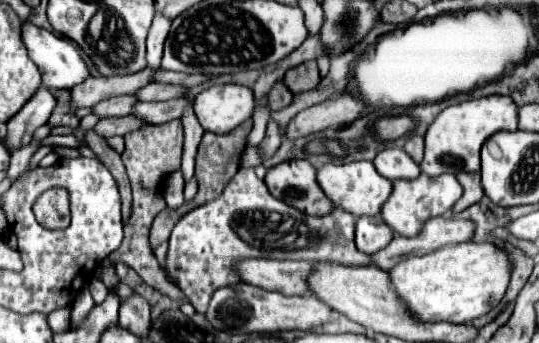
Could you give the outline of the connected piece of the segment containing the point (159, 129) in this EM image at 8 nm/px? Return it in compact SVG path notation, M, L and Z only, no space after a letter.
M171 120L165 124L145 124L143 128L129 132L123 136L125 138L125 152L121 154L123 164L127 168L127 176L131 180L131 188L133 188L133 206L131 206L131 216L123 226L125 238L121 242L121 246L111 252L109 260L113 264L123 262L127 266L131 266L149 286L157 288L161 294L167 294L169 298L181 302L183 300L183 292L169 280L169 276L163 272L163 268L159 266L151 244L149 244L149 228L153 218L167 208L165 198L161 194L161 184L165 180L167 174L179 170L181 166L181 150L183 150L183 126L179 120Z

